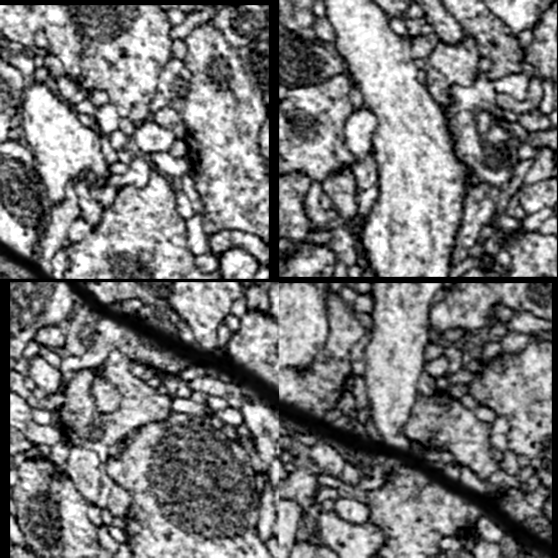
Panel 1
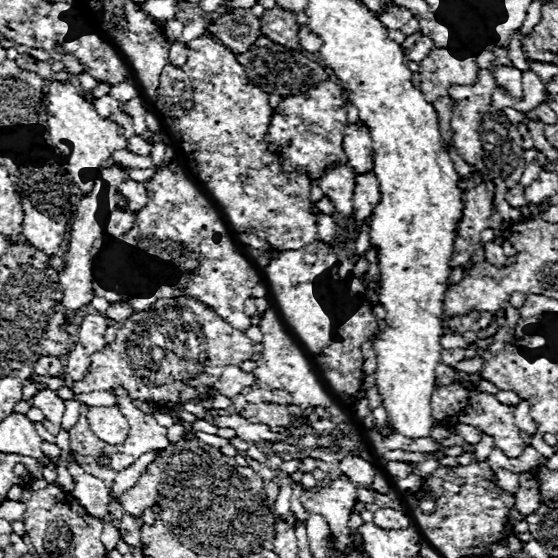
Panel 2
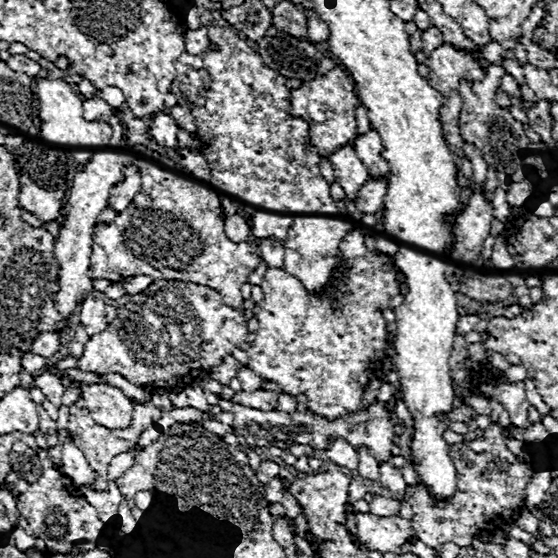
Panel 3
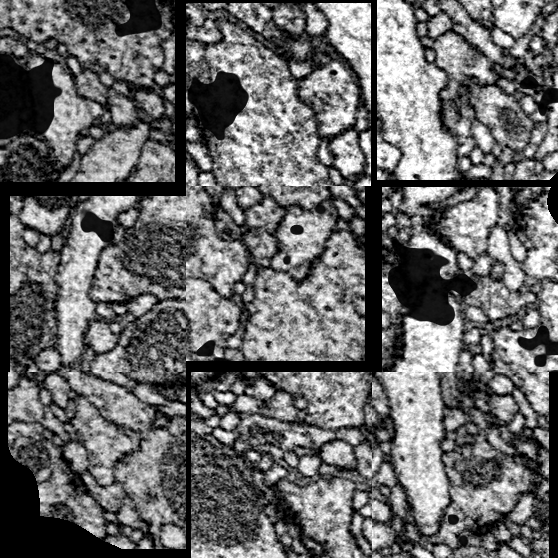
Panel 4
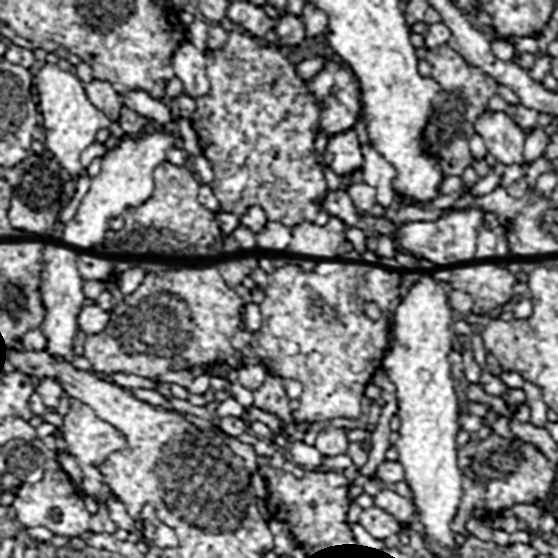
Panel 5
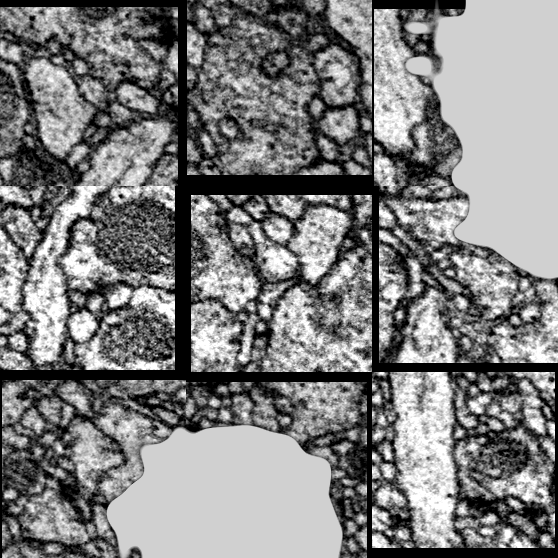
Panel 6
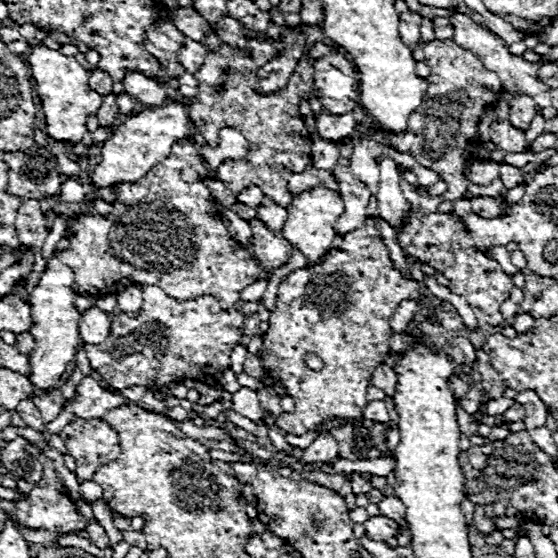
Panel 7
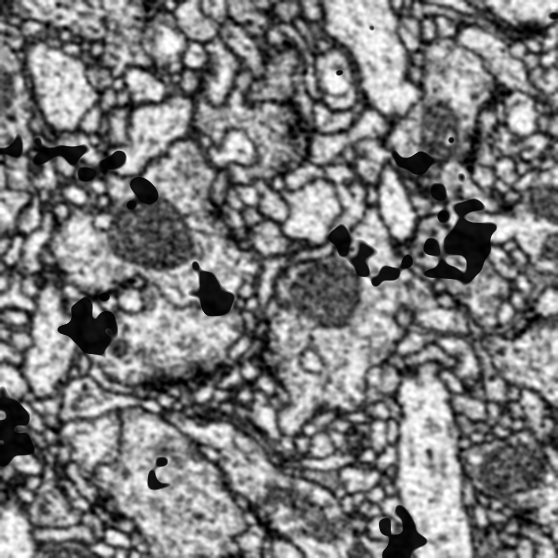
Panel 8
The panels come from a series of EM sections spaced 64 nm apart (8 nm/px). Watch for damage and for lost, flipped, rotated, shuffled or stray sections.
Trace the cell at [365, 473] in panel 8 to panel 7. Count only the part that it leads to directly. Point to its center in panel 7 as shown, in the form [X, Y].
[358, 485]

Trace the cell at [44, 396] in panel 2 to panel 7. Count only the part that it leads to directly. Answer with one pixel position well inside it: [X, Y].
[50, 405]

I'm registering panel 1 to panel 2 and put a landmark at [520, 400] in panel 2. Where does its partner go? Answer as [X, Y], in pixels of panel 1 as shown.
[496, 419]

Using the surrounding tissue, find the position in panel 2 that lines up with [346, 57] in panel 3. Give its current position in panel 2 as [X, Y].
[335, 67]

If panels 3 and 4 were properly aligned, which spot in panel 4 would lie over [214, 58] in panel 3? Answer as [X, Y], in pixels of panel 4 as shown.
[216, 49]

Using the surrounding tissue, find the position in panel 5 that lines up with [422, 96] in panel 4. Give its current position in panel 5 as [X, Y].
[417, 110]

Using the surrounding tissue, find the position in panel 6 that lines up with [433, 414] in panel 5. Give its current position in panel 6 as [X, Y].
[430, 412]

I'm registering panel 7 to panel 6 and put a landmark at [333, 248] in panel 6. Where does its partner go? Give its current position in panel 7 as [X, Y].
[329, 239]

